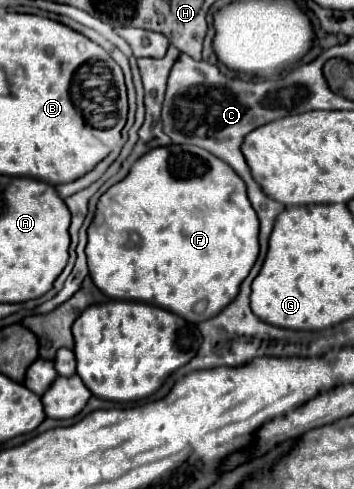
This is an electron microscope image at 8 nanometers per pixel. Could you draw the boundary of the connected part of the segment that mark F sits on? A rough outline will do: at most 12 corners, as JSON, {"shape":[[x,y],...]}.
{"shape":[[170,144],[98,200],[112,300],[214,318],[258,258],[244,180]]}

